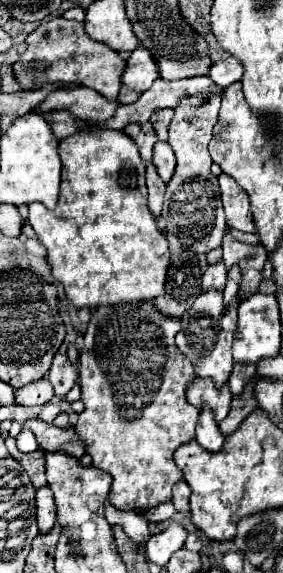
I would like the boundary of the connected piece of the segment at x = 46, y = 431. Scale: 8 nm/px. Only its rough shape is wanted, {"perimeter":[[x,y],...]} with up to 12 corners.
{"perimeter":[[40,419],[26,425],[38,445],[82,457],[86,447],[74,427],[54,427]]}

